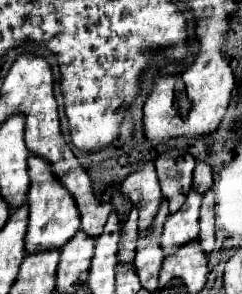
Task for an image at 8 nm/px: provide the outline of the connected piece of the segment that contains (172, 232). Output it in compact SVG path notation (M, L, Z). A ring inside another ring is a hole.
M191 187L191 191L187 193L187 199L185 199L185 205L179 209L179 213L169 215L165 229L163 229L163 237L161 237L161 247L163 247L165 255L171 255L183 243L197 239L201 199L203 199L203 195Z

